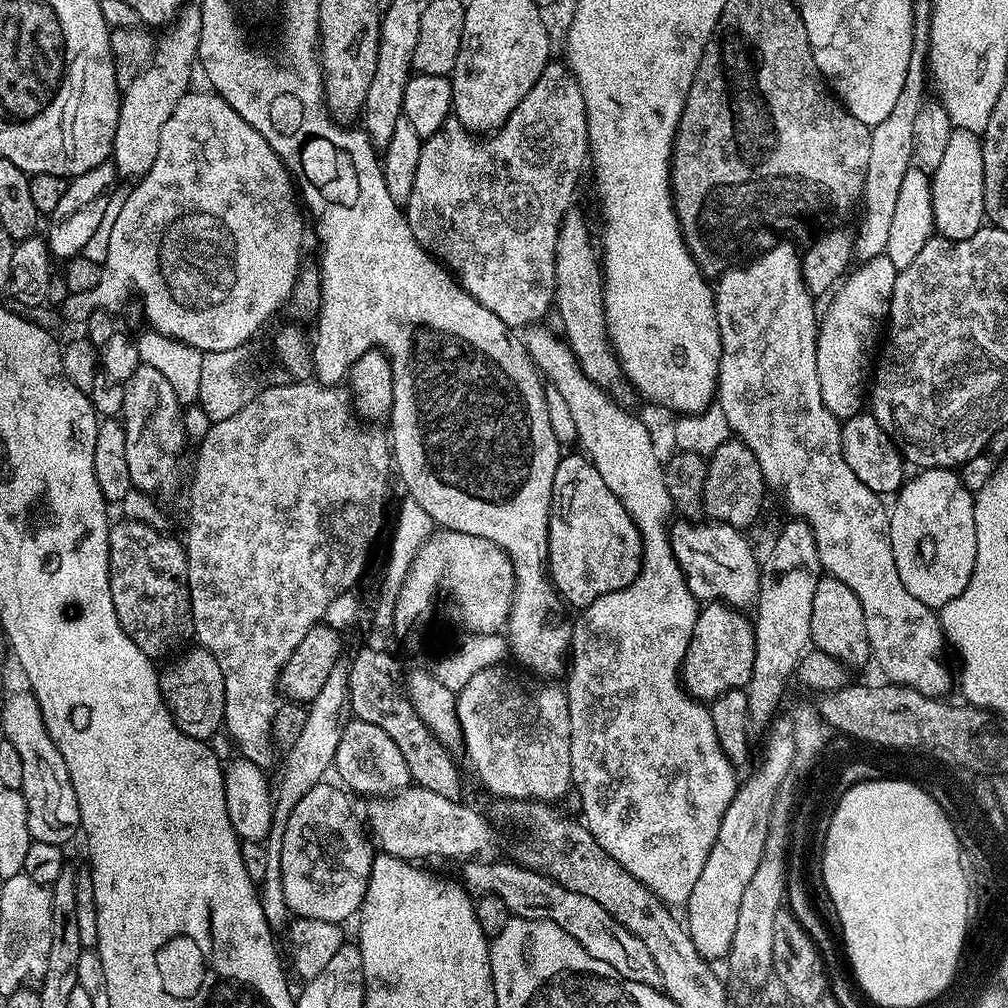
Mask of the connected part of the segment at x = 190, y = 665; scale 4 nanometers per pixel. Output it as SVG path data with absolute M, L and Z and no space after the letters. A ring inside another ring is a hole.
M205 648L185 649L160 672L160 693L163 694L172 719L186 735L209 741L223 727L225 712L225 679L218 660Z

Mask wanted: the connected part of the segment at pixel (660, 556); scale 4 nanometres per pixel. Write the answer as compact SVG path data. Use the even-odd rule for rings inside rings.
M529 326L523 329L524 348L536 363L536 371L540 373L551 388L558 390L558 394L562 394L566 407L569 408L571 416L574 417L576 439L579 447L584 447L581 448L583 455L591 460L592 465L598 470L598 474L602 474L602 482L606 482L606 486L610 486L610 490L614 490L614 498L618 498L618 502L622 502L622 506L626 506L626 514L630 514L630 518L634 522L634 526L638 526L640 537L642 538L642 566L640 567L638 578L634 578L634 582L630 582L630 586L626 586L622 590L602 594L602 598L598 598L590 607L583 609L577 615L580 617L574 620L572 624L572 647L570 649L570 659L566 664L566 677L568 676L566 691L568 694L568 709L570 710L572 788L574 792L580 795L581 814L579 813L579 815L582 817L582 823L589 834L596 839L598 846L602 846L602 850L606 850L606 854L610 858L614 858L614 862L618 862L618 866L622 866L622 870L626 870L634 878L638 878L638 882L642 882L642 886L649 888L665 904L684 906L687 905L690 898L690 890L696 888L698 874L704 872L706 858L712 856L714 842L720 838L718 826L722 826L722 814L728 813L728 807L738 787L738 779L736 780L737 769L726 758L726 754L722 754L722 746L718 746L718 736L714 734L711 711L701 701L696 700L685 692L680 679L680 667L684 664L684 659L686 658L686 646L690 646L690 638L694 634L698 601L690 594L690 590L686 586L686 578L674 558L672 537L670 535L670 525L674 520L674 509L670 498L670 490L666 490L664 464L654 456L654 436L653 433L648 433L647 426L638 417L631 416L628 413L631 411L617 404L597 384L590 382L590 378L586 378L582 366L578 362L578 358L572 353L567 340L561 338L557 333L556 337L548 328L540 327L544 326Z

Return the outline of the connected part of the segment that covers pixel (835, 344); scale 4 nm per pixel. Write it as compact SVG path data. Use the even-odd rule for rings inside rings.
M885 255L878 258L870 258L863 261L859 266L853 267L845 275L842 283L831 293L827 301L828 309L823 309L818 320L818 331L816 334L816 369L820 379L822 390L822 402L830 414L843 422L851 416L861 412L863 402L866 400L866 376L864 380L864 367L868 364L868 348L872 348L882 336L882 329L885 327L890 310L890 302L894 294L894 282L896 281L897 269L890 258Z

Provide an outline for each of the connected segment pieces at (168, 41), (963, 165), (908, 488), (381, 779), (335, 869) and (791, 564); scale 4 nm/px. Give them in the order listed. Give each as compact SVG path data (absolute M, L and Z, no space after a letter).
M185 3L174 23L165 27L163 32L164 37L161 40L159 37L155 41L152 61L142 70L142 74L138 74L138 78L134 78L134 82L126 85L120 98L120 117L118 126L114 130L110 160L115 164L116 171L121 177L139 178L148 173L150 166L154 166L154 158L158 158L158 141L162 138L162 126L166 126L170 114L174 114L174 106L178 106L178 102L190 90L191 84L188 83L192 80L192 67L195 69L198 64L202 34L202 14L199 3Z
M955 127L948 140L945 153L938 168L931 173L931 198L935 233L950 241L965 241L984 226L985 217L985 162L982 161L983 141L981 135L965 128Z
M948 468L921 469L895 495L888 518L891 549L898 576L918 602L940 610L962 592L973 576L977 560L974 529L975 497L963 486L961 475Z
M355 718L349 719L341 731L334 772L340 775L339 783L345 789L353 793L356 791L358 795L364 796L363 798L394 796L412 784L406 758L402 758L402 750L394 746L390 734L386 734L382 726L374 726L374 722L362 722Z
M321 782L313 786L290 814L282 841L282 890L286 890L288 910L293 917L340 924L351 916L353 919L364 902L366 886L370 882L374 844L366 832L364 837L364 832L352 813L349 793L335 783L328 783Z
M802 518L789 519L777 536L766 560L761 563L760 586L757 602L754 606L753 628L755 630L754 670L750 682L745 688L750 706L749 727L753 733L765 731L775 719L775 714L786 690L786 684L795 673L801 657L811 643L810 619L814 600L814 590L820 581L822 569L818 558L817 543L812 527Z

